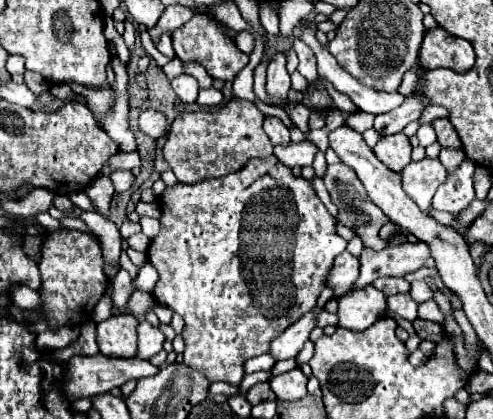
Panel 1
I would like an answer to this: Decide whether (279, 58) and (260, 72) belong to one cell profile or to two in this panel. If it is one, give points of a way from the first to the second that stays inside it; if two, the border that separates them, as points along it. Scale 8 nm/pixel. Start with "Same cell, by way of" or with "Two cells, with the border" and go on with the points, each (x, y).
Two cells, with the border (269, 60), (269, 64), (267, 65), (267, 80), (265, 83), (265, 89), (268, 91), (269, 99), (273, 101), (273, 105)

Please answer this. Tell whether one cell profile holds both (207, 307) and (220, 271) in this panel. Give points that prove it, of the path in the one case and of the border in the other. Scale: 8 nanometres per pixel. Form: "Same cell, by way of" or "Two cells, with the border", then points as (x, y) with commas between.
Same cell, by way of (212, 294)

